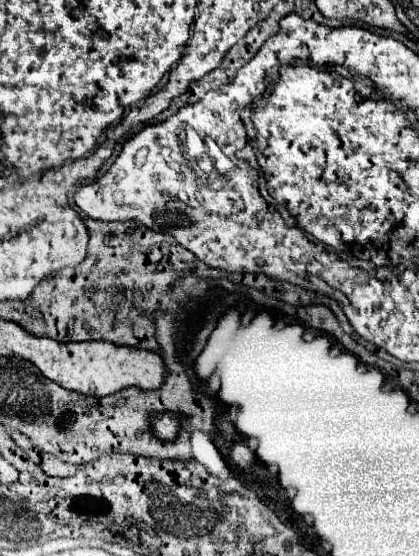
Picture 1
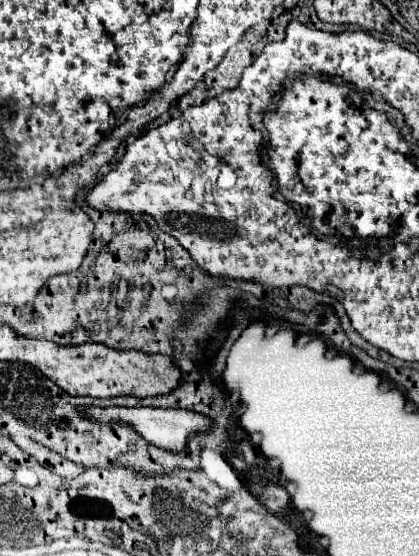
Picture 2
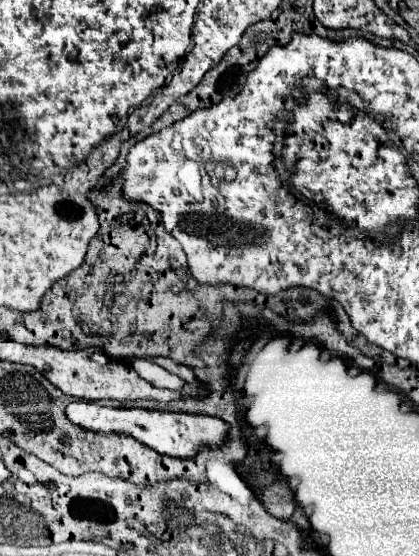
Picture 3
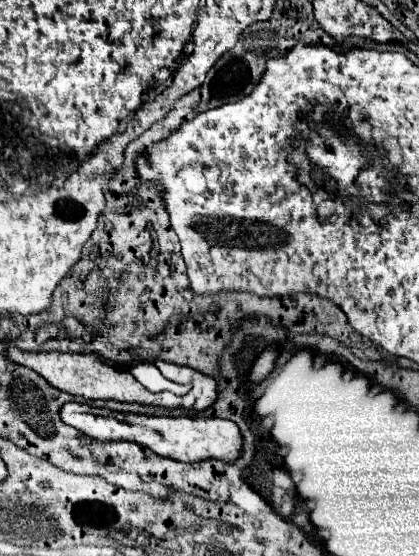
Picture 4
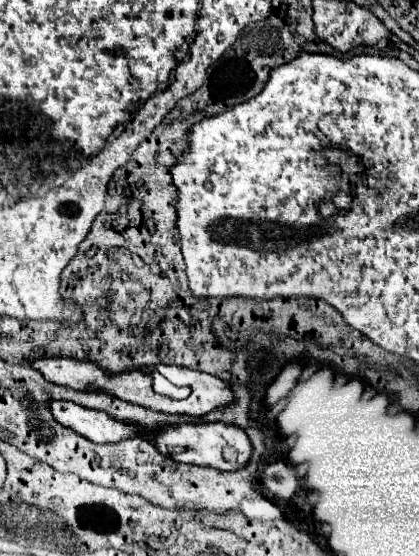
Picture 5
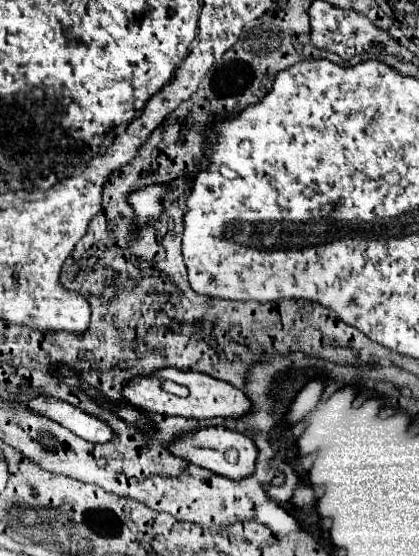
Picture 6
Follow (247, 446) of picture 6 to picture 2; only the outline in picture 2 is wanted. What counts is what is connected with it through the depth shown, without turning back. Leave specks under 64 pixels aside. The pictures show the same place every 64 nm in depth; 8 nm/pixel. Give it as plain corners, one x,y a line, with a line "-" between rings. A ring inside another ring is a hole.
86,408
86,414
94,420
100,420
100,422
112,422
114,420
114,422
130,424
150,444
154,444
158,448
172,450
172,452
184,450
190,434
204,432
212,426
212,420
208,420
206,416
200,416
200,414
190,412
190,410
180,410
180,408
176,408
176,410
162,410
162,408

